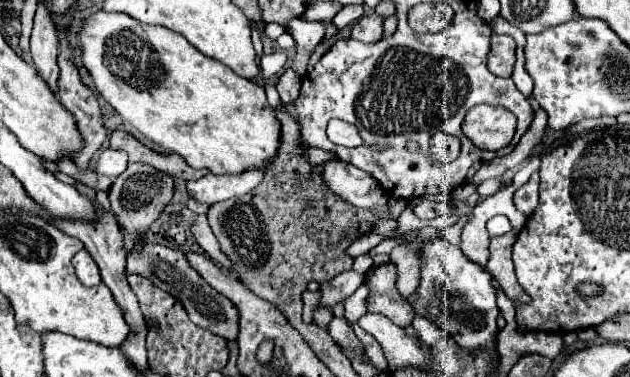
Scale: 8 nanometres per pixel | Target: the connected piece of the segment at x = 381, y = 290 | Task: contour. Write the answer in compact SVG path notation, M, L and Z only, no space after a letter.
M386 263L372 267L366 273L368 283L368 297L366 297L366 309L370 313L378 313L388 317L398 327L408 327L412 323L414 311L408 301L402 301L402 297L396 291L396 265Z

